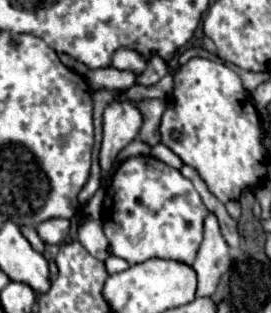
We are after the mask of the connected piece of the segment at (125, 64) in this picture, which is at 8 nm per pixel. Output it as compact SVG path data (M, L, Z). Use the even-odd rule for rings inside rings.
M119 48L115 54L113 54L113 66L119 68L119 70L135 70L135 72L141 72L145 68L145 62L141 58L141 54L129 50L129 48Z

